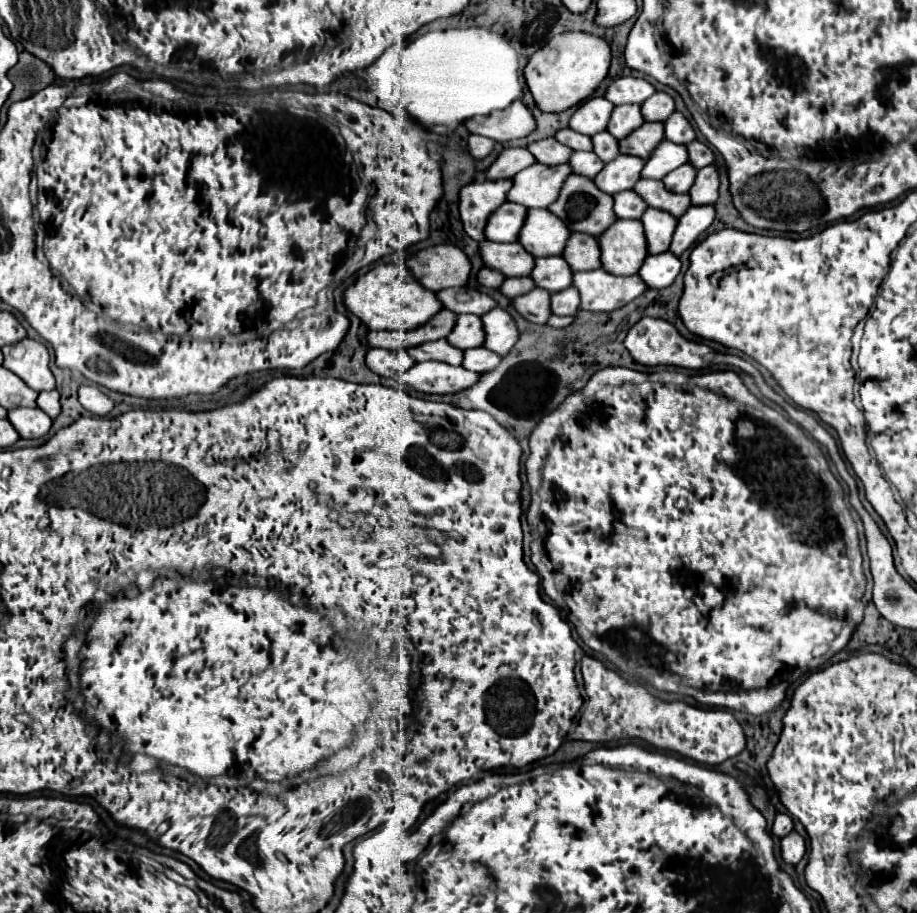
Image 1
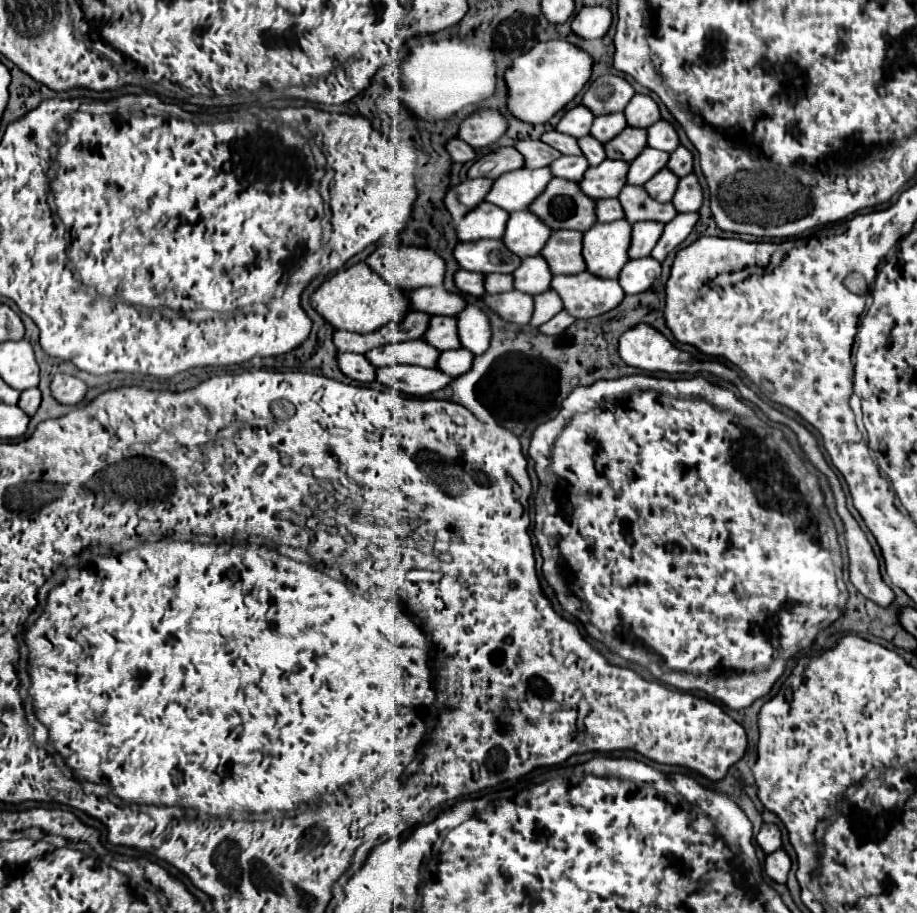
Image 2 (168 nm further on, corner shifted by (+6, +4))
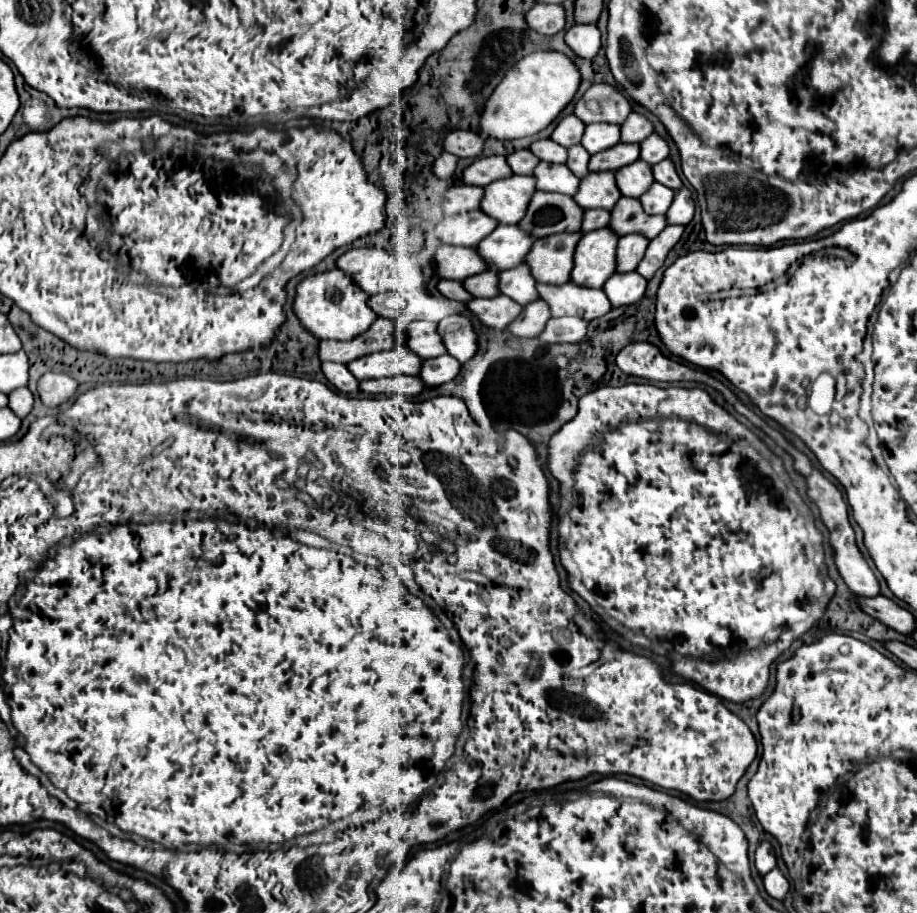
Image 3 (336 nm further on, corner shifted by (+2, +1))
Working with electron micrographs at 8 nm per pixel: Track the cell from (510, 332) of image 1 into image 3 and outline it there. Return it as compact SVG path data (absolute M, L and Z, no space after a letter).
M453 313L439 321L439 331L445 341L447 353L457 357L461 363L467 363L477 353L477 333L469 317Z

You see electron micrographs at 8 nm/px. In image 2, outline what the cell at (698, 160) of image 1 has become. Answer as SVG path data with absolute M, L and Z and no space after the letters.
M679 146L675 152L669 154L669 162L665 164L665 168L677 174L677 178L683 178L693 170L693 154L687 148Z

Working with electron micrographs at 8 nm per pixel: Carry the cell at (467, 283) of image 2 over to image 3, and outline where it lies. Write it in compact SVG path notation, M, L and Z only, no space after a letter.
M441 279L437 289L447 297L447 299L457 299L457 301L471 301L473 295L463 287L463 281L451 281L451 279Z

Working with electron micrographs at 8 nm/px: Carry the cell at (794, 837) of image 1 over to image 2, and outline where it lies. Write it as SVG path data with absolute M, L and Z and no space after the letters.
M777 850L765 858L765 874L779 884L787 882L787 874L791 870L791 860L785 850Z

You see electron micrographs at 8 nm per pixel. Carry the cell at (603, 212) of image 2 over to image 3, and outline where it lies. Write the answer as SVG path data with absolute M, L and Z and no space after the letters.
M589 209L589 211L585 211L585 221L583 221L581 233L607 227L609 225L609 217L611 217L611 213L605 211L605 209Z

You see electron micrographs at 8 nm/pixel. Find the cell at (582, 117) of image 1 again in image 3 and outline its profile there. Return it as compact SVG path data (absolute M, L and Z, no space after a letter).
M567 115L557 123L555 131L551 133L551 139L557 141L559 145L571 147L571 145L581 143L583 131L585 131L585 123L581 123L581 119L577 115Z

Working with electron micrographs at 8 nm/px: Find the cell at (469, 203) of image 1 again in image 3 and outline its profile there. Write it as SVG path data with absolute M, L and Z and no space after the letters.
M455 185L445 193L445 211L447 213L465 213L479 209L483 197L483 187L477 185Z

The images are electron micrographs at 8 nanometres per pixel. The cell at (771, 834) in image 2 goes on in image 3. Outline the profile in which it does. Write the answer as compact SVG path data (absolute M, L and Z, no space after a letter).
M761 841L761 845L759 845L757 851L755 851L755 867L757 867L757 871L759 871L761 875L765 875L765 873L769 873L775 865L777 865L777 855L775 855L771 843L769 843L769 841Z

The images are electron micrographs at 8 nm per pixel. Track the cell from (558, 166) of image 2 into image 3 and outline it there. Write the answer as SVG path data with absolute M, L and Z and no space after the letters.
M541 161L537 169L533 171L537 179L537 189L541 191L551 191L551 193L565 193L565 195L575 195L579 189L581 179L571 173L571 169L561 163L553 165L547 161Z

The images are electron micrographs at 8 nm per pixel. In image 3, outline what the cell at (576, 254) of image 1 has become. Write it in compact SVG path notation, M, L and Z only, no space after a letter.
M557 233L553 237L537 239L529 257L525 259L531 267L533 277L539 283L563 285L571 281L573 255L581 239L581 233Z

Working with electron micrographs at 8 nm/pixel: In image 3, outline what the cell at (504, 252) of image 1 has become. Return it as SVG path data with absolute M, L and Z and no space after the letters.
M441 245L441 249L435 255L435 261L437 261L437 273L443 279L463 281L475 273L491 269L491 265L479 255L475 247Z

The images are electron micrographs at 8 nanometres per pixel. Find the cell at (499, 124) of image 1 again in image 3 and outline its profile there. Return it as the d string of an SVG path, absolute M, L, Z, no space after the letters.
M451 131L445 137L445 151L457 157L479 157L483 153L485 139L477 131Z

